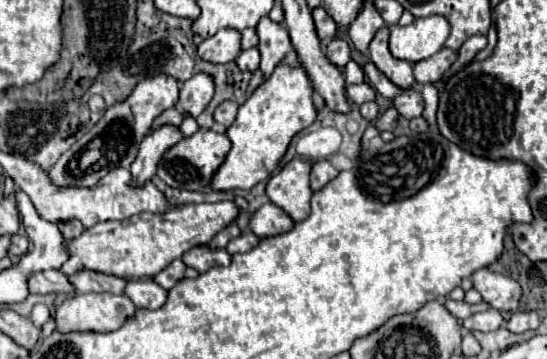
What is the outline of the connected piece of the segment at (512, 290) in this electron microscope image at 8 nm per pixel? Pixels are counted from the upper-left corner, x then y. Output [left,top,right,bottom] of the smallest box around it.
[472,267,522,313]

